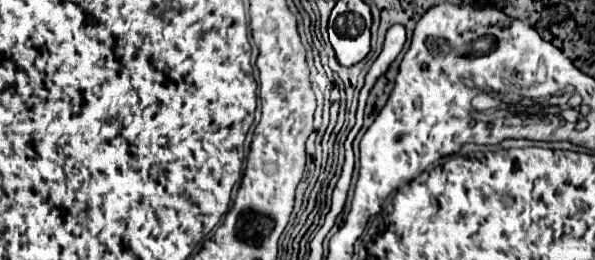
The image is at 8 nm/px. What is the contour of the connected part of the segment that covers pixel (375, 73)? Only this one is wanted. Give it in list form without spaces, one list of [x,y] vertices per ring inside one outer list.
[[[395,24],[387,30],[387,38],[385,38],[385,44],[383,44],[383,50],[379,54],[379,58],[373,62],[373,66],[369,68],[367,76],[365,76],[365,86],[359,94],[359,110],[363,110],[365,106],[365,100],[369,96],[369,90],[373,88],[373,84],[377,82],[377,78],[381,74],[387,72],[387,68],[391,66],[391,62],[399,56],[399,52],[403,50],[403,44],[405,44],[405,28],[401,24]]]

